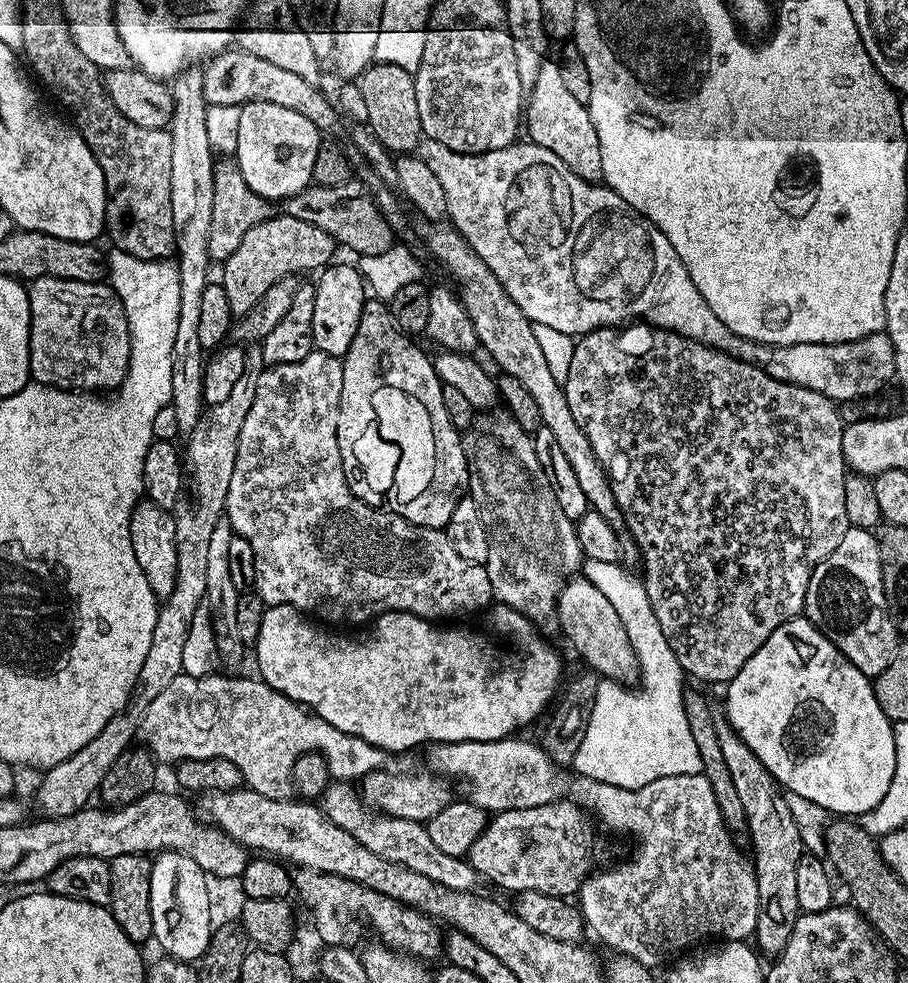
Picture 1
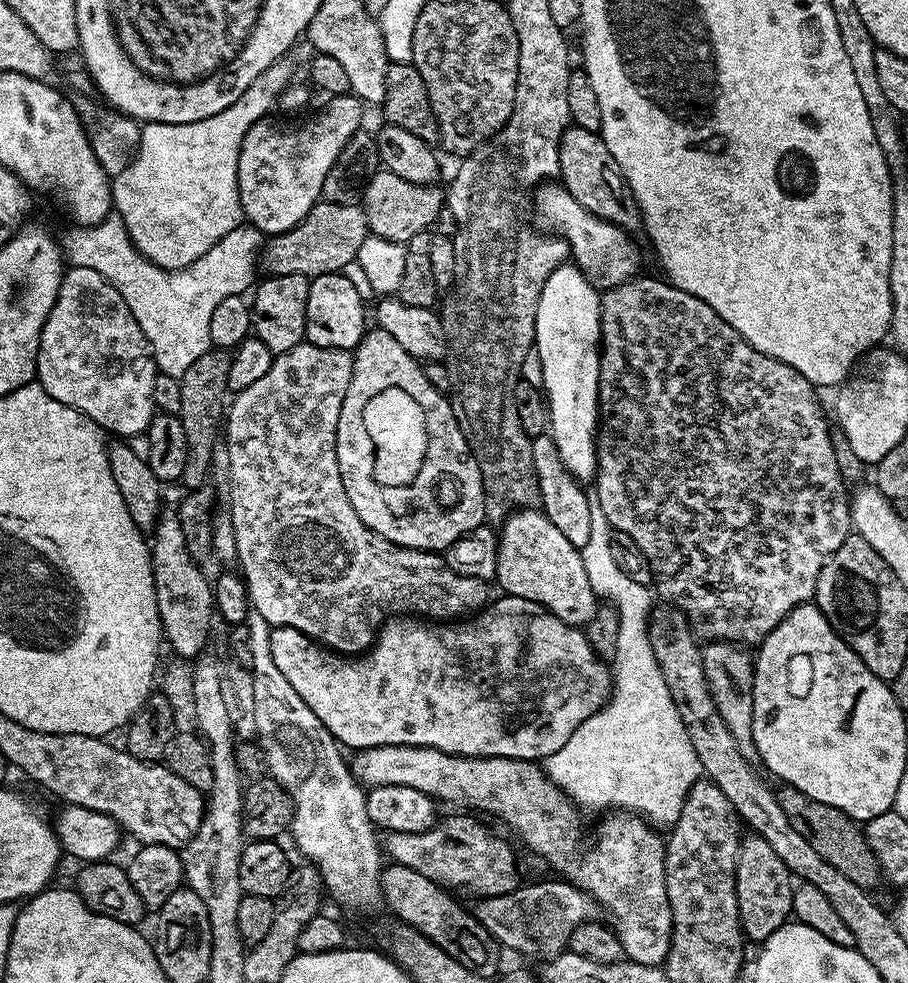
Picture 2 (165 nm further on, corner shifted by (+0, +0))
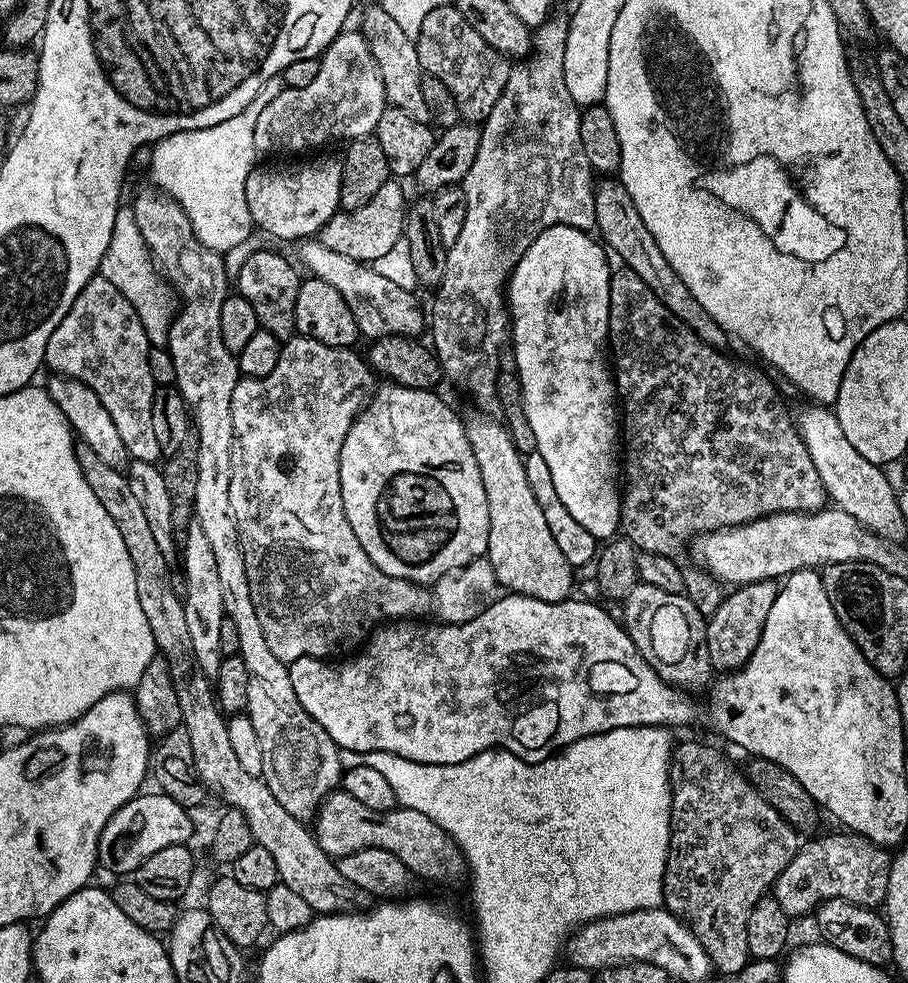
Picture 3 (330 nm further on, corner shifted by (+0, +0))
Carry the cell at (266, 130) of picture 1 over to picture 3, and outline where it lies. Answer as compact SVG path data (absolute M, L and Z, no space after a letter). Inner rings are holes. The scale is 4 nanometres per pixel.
M312 158L301 159L304 160L301 164L280 164L277 168L256 166L246 178L246 206L250 206L252 223L261 233L269 232L280 240L300 242L305 238L315 237L320 228L326 226L326 222L330 222L332 215L340 208L341 161L308 159Z

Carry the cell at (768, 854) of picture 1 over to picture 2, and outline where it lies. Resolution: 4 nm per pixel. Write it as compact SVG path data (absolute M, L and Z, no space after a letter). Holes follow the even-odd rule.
M713 640L702 648L704 657L702 666L706 674L706 682L710 694L714 698L714 706L718 706L718 714L722 714L722 722L726 722L730 734L734 734L734 742L738 742L738 750L747 760L757 759L754 743L754 674L756 665L754 656L747 647L729 644L727 640Z

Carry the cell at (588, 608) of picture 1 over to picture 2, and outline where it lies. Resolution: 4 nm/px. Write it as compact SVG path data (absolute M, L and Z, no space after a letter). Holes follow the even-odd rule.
M535 507L522 508L513 512L503 521L502 527L498 532L500 549L495 583L501 584L507 595L526 598L530 602L542 605L548 612L562 618L562 622L573 626L588 625L597 610L598 597L590 586L586 566L580 557L580 549L570 546L570 541L558 531L558 526L554 526L554 522L550 522L550 518Z

